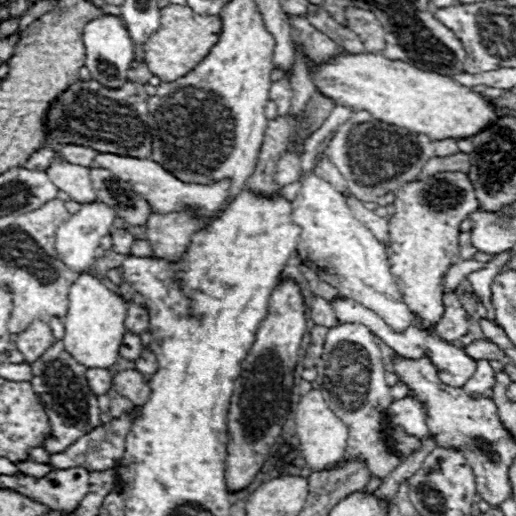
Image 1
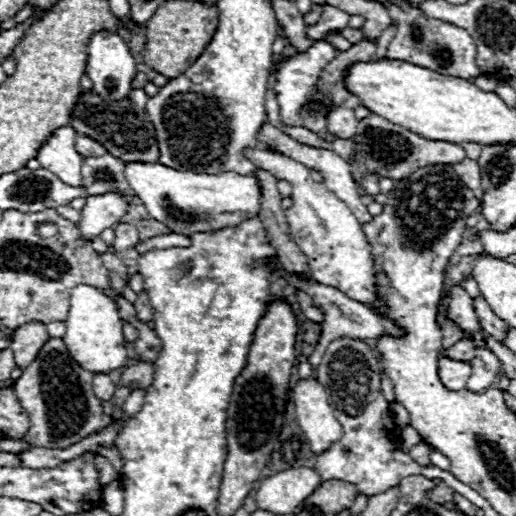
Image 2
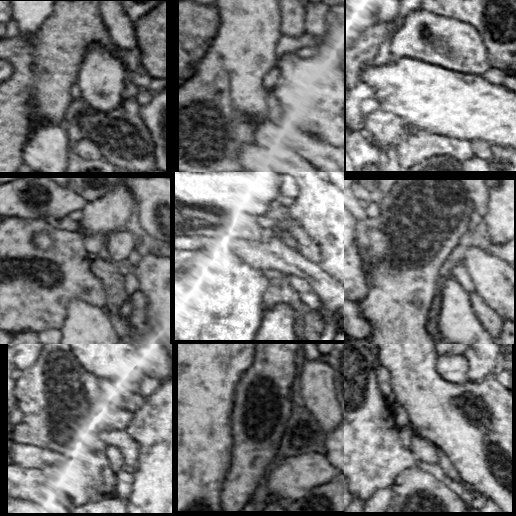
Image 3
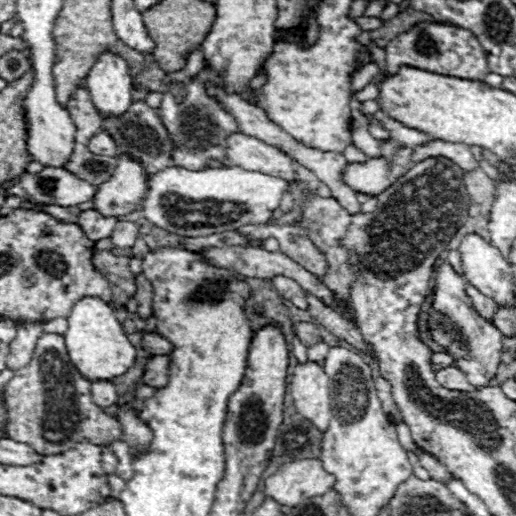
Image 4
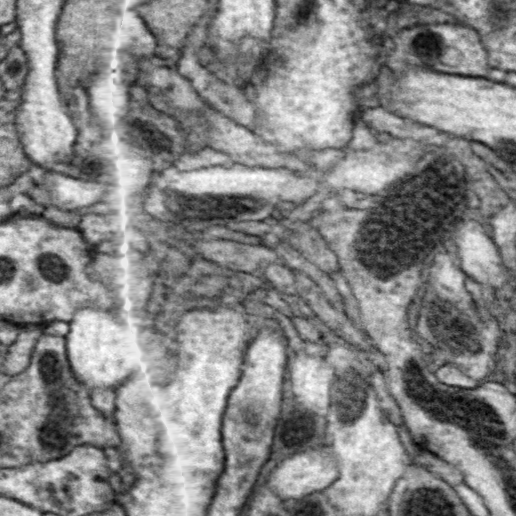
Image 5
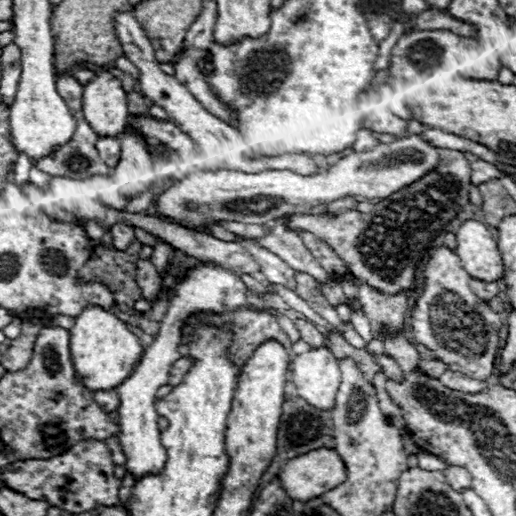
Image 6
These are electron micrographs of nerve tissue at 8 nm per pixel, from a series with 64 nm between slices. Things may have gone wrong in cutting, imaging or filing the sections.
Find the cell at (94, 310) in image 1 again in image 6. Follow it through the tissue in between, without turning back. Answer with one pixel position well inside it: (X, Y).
(104, 352)

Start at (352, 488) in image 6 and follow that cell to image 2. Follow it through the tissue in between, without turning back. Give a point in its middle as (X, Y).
(370, 455)

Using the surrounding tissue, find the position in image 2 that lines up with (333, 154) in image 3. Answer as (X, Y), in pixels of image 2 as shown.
(324, 158)

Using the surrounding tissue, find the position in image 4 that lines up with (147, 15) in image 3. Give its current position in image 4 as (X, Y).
(156, 10)

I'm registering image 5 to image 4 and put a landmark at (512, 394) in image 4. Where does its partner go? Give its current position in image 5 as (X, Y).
(512, 390)

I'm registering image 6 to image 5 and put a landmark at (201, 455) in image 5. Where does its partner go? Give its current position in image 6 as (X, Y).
(206, 458)

